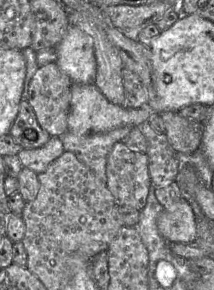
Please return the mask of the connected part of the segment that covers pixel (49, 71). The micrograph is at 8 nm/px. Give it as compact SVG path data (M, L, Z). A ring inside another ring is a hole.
M57 63L38 67L29 83L27 102L39 125L53 137L68 131L72 84Z

